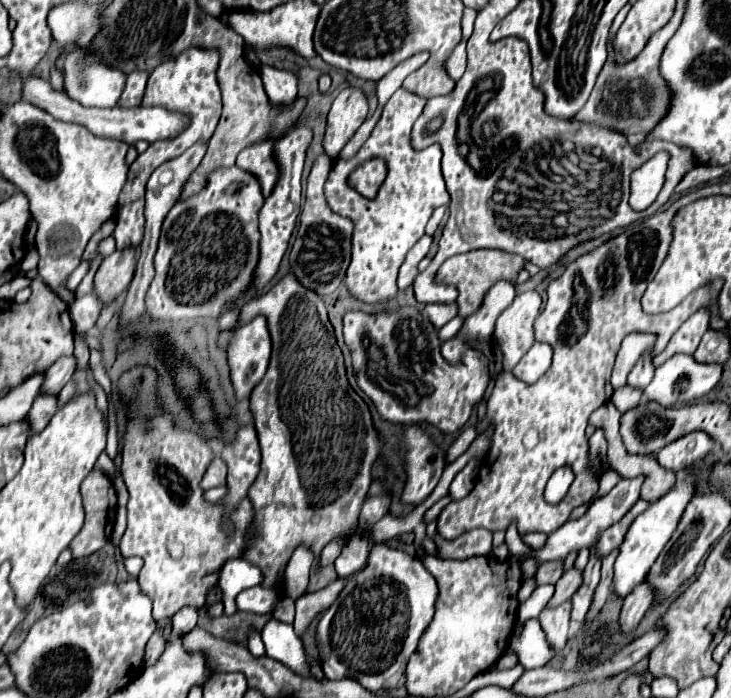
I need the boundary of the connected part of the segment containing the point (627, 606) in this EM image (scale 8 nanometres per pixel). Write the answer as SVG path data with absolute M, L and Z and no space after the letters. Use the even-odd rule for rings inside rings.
M642 581L622 603L622 609L620 609L620 617L618 617L618 623L620 623L620 631L624 635L630 635L638 629L644 613L648 611L652 603L652 587L648 587L646 581Z

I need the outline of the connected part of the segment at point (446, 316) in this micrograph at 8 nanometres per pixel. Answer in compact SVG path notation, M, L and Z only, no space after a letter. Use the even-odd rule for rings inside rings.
M452 303L452 305L424 305L422 311L424 311L424 315L428 315L432 325L436 329L440 329L456 315L456 303Z

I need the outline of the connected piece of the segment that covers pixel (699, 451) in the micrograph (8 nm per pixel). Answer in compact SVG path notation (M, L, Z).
M692 431L660 449L656 459L664 469L680 471L702 461L712 451L712 447L714 441L704 431Z

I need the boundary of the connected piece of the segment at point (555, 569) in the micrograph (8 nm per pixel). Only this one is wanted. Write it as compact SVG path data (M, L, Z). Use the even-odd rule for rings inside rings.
M546 561L538 567L534 579L536 585L544 585L544 583L556 583L562 577L562 561Z

